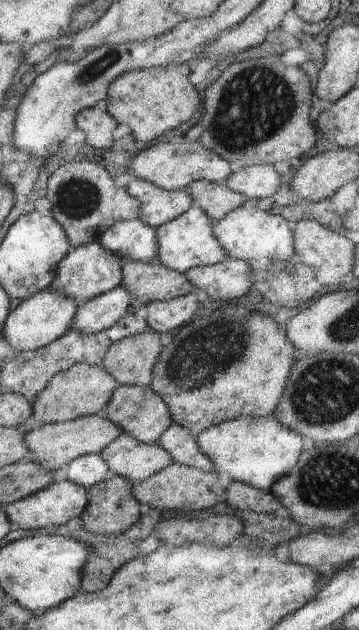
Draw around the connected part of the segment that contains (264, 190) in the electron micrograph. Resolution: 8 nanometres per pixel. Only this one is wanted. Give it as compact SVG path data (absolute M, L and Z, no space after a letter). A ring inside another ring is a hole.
M262 164L237 168L225 184L234 192L244 194L249 200L256 201L260 198L272 197L284 181L283 174L279 174L272 165Z

